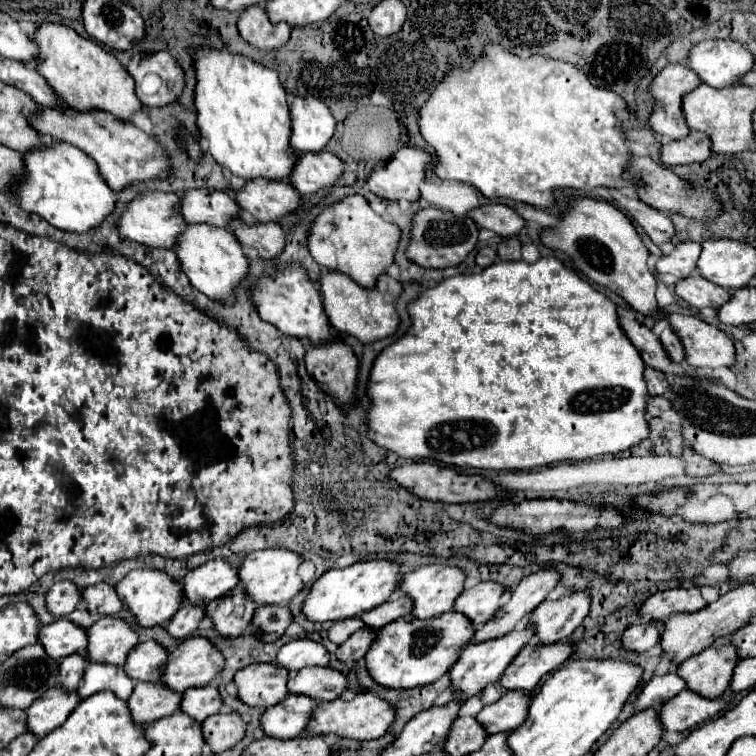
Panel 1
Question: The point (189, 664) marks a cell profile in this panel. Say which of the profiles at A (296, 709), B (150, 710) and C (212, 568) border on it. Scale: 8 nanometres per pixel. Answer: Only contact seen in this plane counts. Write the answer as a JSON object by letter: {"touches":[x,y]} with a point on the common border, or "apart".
{"A":"apart","B":{"touches":[170,687]},"C":"apart"}

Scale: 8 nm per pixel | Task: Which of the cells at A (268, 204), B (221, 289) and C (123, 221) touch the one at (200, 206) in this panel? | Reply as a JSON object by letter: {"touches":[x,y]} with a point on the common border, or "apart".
{"A":{"touches":[235,201]},"B":{"touches":[207,224]},"C":{"touches":[178,213]}}

